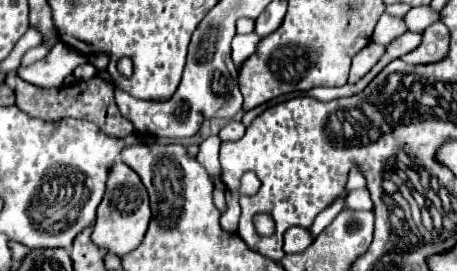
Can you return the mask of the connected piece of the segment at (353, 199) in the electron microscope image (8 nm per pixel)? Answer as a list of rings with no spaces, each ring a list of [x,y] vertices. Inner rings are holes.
[[[368,189],[350,191],[346,197],[346,209],[352,211],[372,211],[372,199],[368,195]]]

